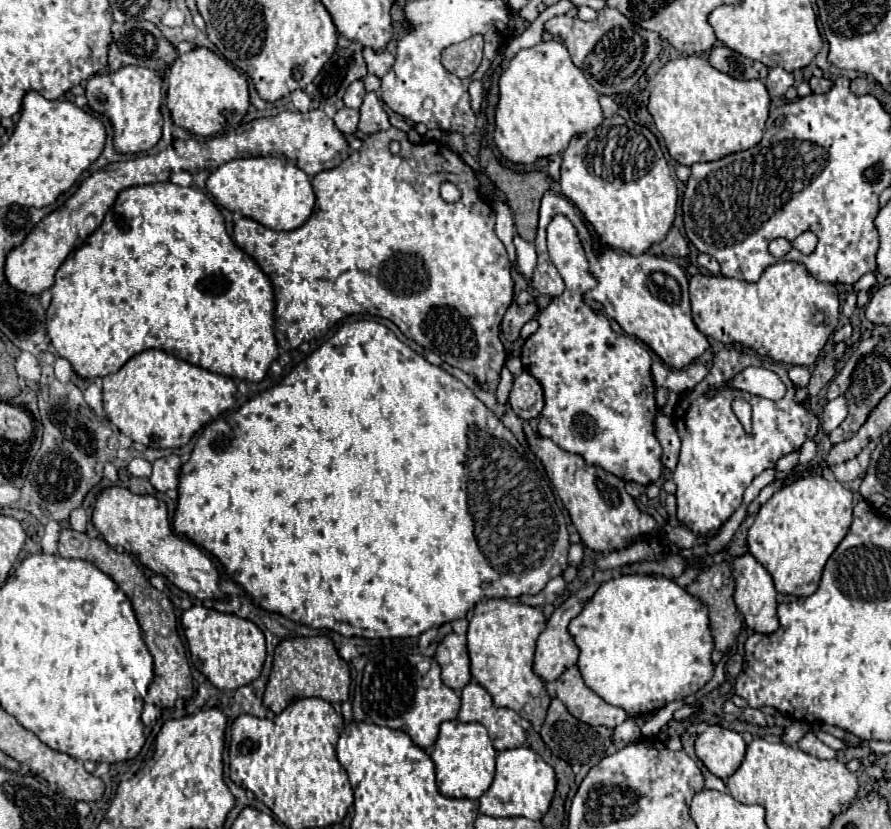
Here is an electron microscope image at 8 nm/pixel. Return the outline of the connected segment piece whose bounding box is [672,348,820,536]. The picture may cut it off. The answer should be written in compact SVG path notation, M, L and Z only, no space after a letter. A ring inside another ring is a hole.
M722 348L714 356L714 366L704 378L698 388L692 392L680 396L678 406L674 408L674 424L682 440L682 452L678 466L672 474L672 480L676 484L676 502L678 502L678 520L688 526L696 534L708 534L714 532L726 522L734 510L742 502L744 490L750 486L750 482L762 474L766 468L772 468L782 456L800 450L806 438L814 438L818 432L818 418L810 410L808 404L794 402L794 384L788 378L786 366L780 362L764 362L756 356L742 354L736 350ZM748 366L762 366L780 376L780 380L786 384L786 394L782 400L768 400L762 396L752 396L750 392L728 388L726 384L738 376ZM708 390L714 394L708 396ZM740 396L750 402L752 406L752 432L754 436L748 436L734 416L730 402Z

